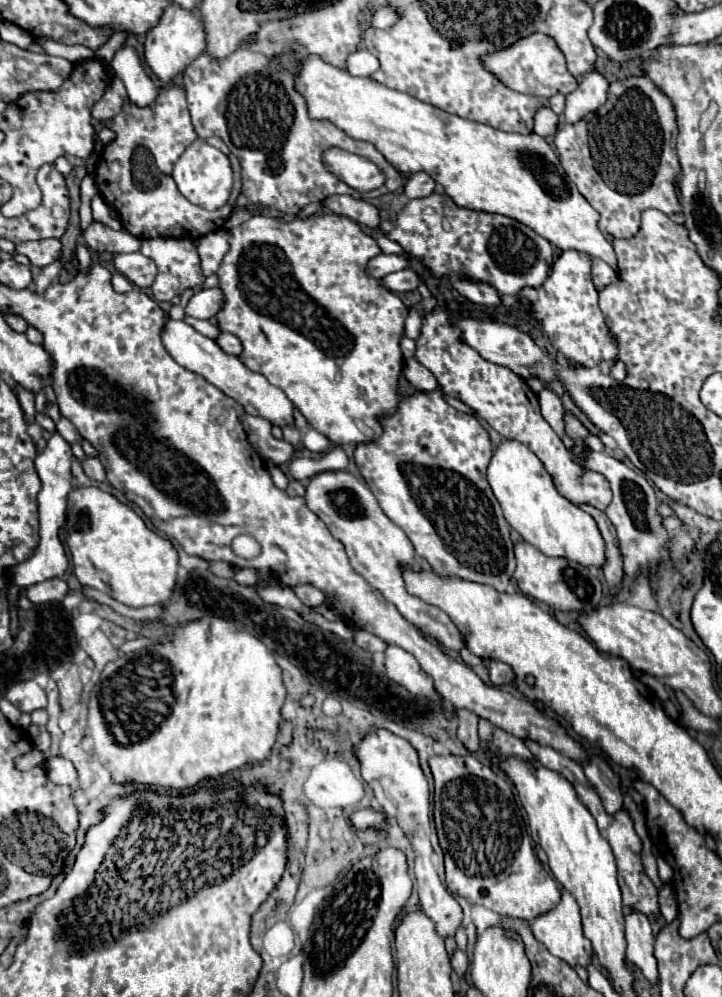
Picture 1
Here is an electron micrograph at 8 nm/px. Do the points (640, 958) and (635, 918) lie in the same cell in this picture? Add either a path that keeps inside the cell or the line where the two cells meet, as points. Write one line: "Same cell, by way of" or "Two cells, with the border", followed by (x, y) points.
Same cell, by way of (638, 950)

